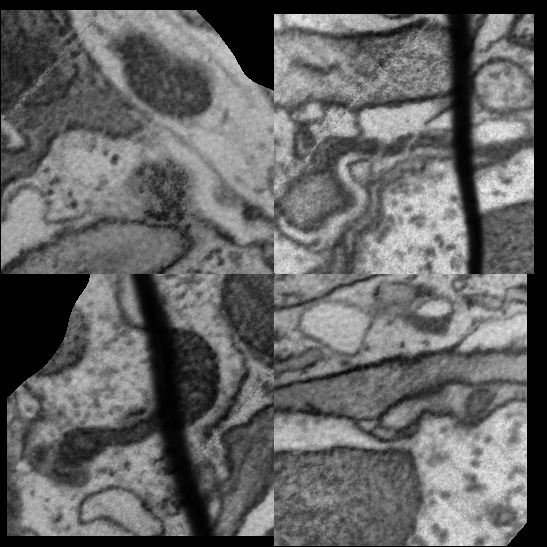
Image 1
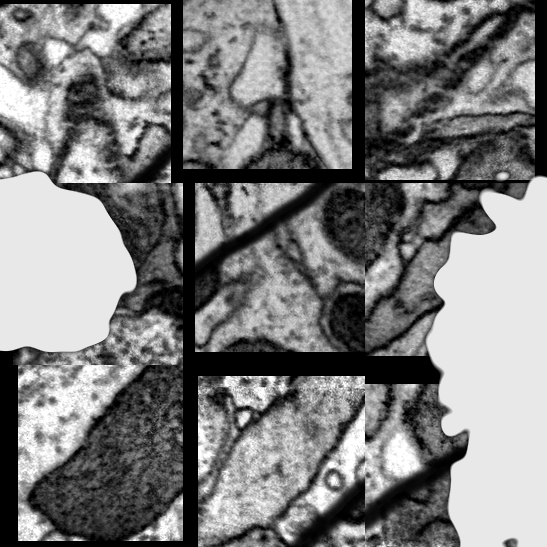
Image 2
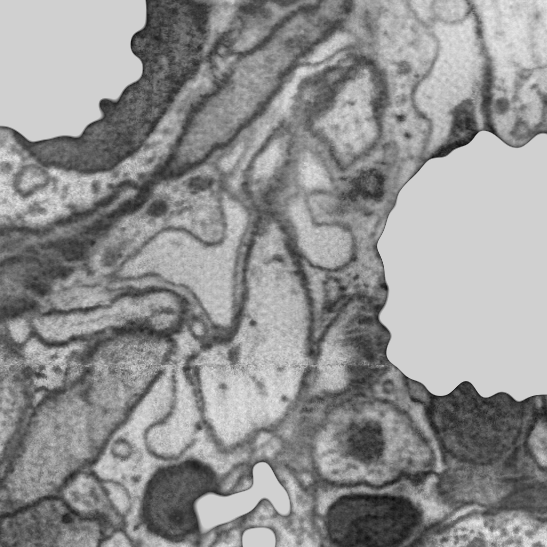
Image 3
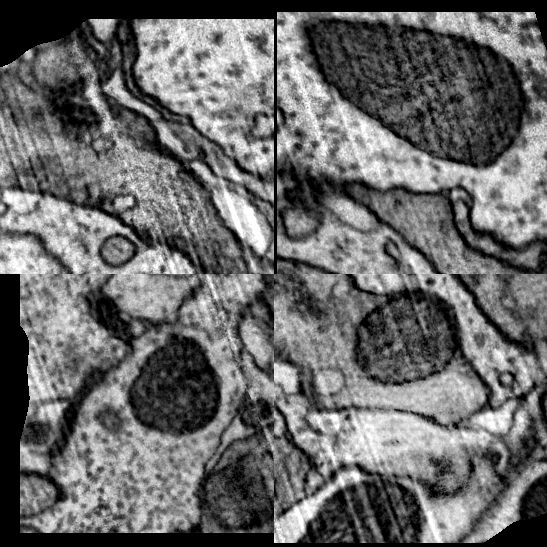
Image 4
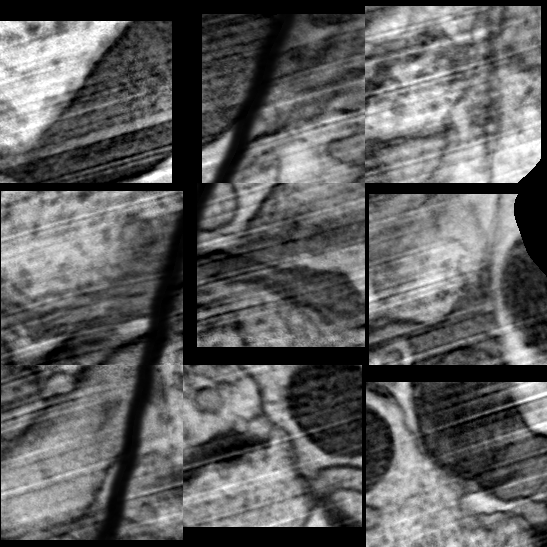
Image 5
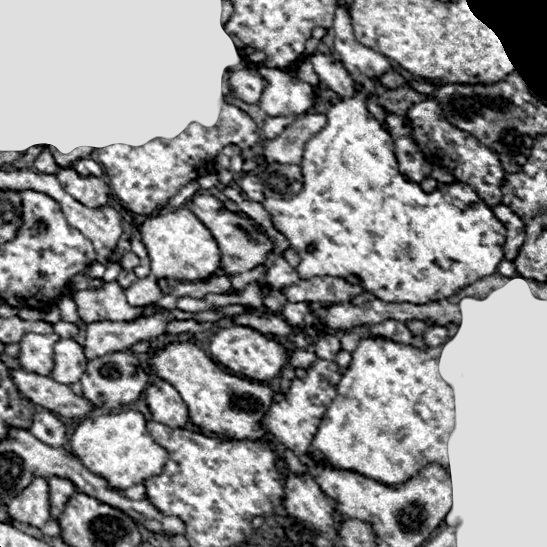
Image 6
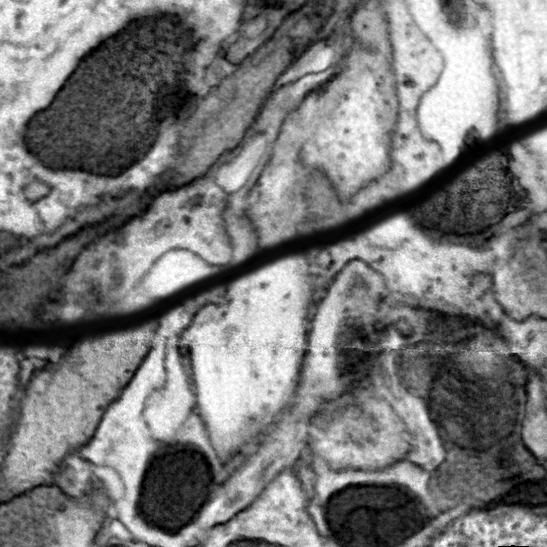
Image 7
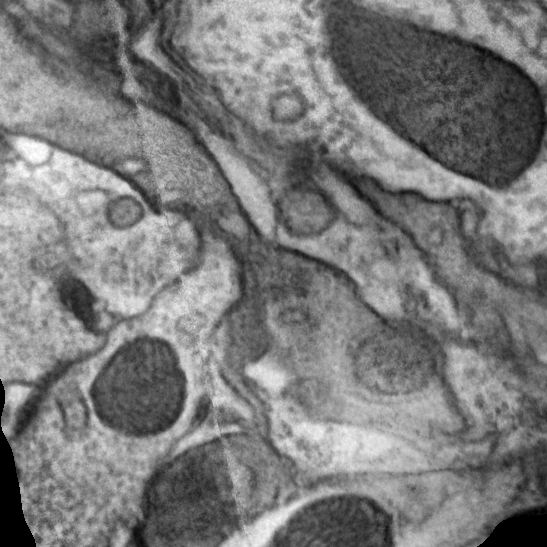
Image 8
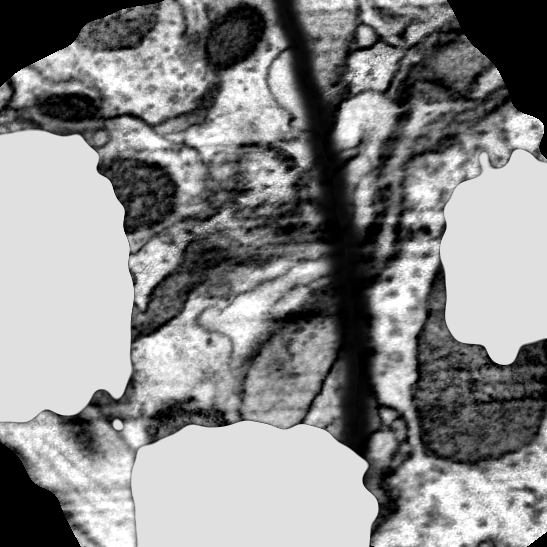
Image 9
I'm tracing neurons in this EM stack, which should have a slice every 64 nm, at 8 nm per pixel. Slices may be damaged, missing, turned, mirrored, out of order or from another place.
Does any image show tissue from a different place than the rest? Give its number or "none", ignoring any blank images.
6

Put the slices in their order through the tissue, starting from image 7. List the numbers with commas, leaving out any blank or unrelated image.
7, 3, 2, 9, 1, 5, 8, 4

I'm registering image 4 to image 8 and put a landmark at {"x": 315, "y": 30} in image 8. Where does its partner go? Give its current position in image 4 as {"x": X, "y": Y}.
{"x": 286, "y": 38}

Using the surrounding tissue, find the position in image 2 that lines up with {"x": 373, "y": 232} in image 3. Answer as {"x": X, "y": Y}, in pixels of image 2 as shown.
{"x": 369, "y": 451}

